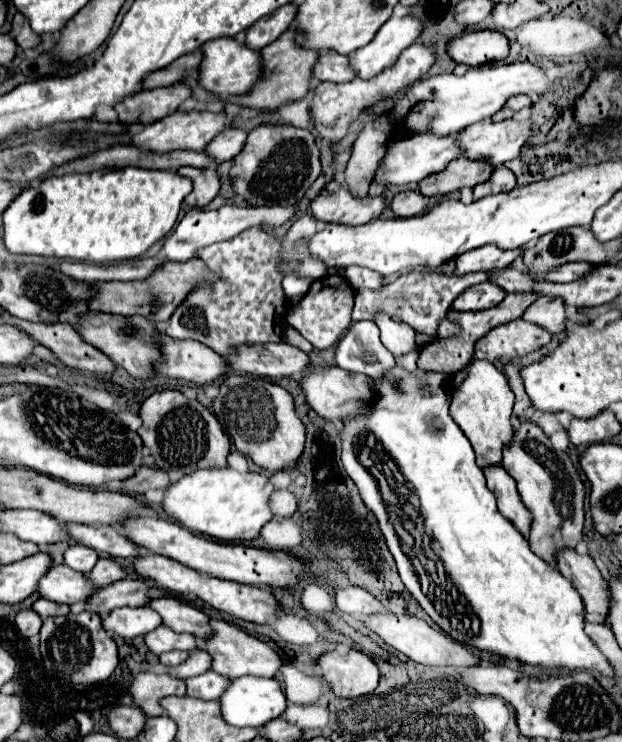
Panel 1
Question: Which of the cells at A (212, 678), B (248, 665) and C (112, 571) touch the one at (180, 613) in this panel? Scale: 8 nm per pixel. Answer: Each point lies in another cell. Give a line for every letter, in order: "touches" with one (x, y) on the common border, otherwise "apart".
A: apart
B: touches (210, 630)
C: apart

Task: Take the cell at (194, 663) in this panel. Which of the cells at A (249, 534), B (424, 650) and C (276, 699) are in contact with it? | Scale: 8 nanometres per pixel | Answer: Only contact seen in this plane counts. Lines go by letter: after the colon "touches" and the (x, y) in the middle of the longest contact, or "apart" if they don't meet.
A: apart
B: apart
C: apart

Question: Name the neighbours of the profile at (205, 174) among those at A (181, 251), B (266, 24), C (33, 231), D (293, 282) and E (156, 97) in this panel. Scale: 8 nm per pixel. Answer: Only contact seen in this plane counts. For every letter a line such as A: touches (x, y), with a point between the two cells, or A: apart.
A: touches (200, 207)
B: apart
C: touches (187, 179)
D: apart
E: apart

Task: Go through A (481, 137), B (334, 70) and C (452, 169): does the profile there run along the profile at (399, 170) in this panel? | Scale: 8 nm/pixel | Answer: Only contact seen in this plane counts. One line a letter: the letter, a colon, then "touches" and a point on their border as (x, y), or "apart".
A: touches (459, 145)
B: apart
C: touches (438, 171)

